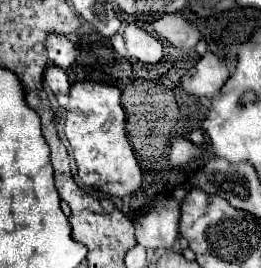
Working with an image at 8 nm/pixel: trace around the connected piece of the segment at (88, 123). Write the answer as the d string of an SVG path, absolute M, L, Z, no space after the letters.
M77 82L71 86L65 136L73 148L79 178L85 186L109 196L129 196L141 188L141 168L125 134L125 112L119 100L121 92L113 86L95 82Z

